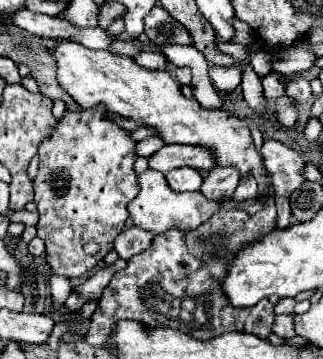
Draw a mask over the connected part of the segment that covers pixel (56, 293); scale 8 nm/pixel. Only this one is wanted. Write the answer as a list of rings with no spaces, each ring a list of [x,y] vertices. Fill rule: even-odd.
[[[51,272],[49,282],[51,282],[51,298],[53,298],[53,302],[55,302],[55,304],[65,302],[65,300],[67,300],[67,296],[71,294],[71,290],[73,290],[73,288],[71,288],[71,284],[69,284],[69,278],[67,278],[67,276],[59,276],[59,274]]]

